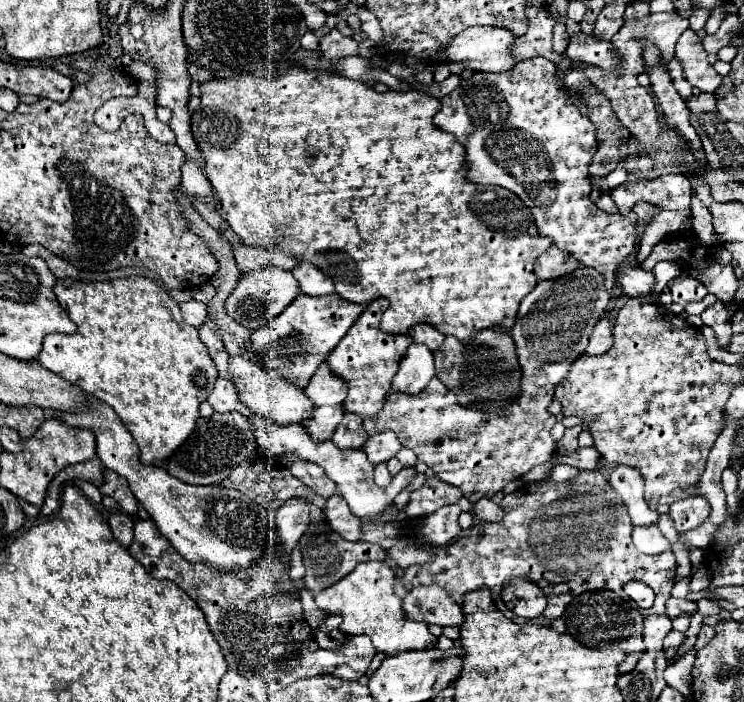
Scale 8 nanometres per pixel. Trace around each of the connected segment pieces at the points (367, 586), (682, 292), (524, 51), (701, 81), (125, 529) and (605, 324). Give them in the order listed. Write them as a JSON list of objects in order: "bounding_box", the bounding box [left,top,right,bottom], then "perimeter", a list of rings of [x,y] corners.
[{"bounding_box":[313,561,437,655],"perimeter":[[[367,561],[357,565],[357,569],[353,569],[349,577],[337,581],[337,585],[331,585],[321,593],[313,593],[313,599],[317,607],[325,609],[327,613],[343,615],[343,623],[339,627],[343,633],[369,635],[375,649],[385,655],[431,649],[437,643],[437,637],[429,633],[425,623],[415,623],[405,619],[405,613],[401,609],[401,599],[393,593],[395,583],[397,583],[397,575],[387,563]]]},{"bounding_box":[669,277,707,305],"perimeter":[[[675,277],[669,281],[669,287],[673,293],[673,301],[679,305],[687,305],[691,301],[701,301],[707,295],[705,285],[701,285],[693,277]]]},{"bounding_box":[513,5,561,63],"perimeter":[[[527,5],[527,17],[529,17],[529,31],[517,39],[513,45],[513,55],[519,59],[533,59],[533,57],[545,57],[553,63],[561,61],[561,55],[553,53],[553,17],[545,9],[535,9]]]},{"bounding_box":[675,31,721,93],"perimeter":[[[683,31],[675,45],[675,57],[683,67],[685,79],[693,87],[699,87],[703,93],[715,93],[717,85],[721,83],[721,75],[713,69],[713,65],[709,65],[707,51],[703,49],[701,37],[695,31]]]},{"bounding_box":[109,513,133,547],"perimeter":[[[113,513],[109,517],[109,527],[111,527],[115,539],[123,547],[131,545],[131,541],[133,541],[133,517],[129,517],[125,513]]]},{"bounding_box":[585,317,613,355],"perimeter":[[[603,317],[597,323],[597,327],[593,329],[585,353],[601,355],[601,353],[607,353],[611,349],[611,345],[613,345],[613,327],[611,327],[611,321],[607,317]]]}]

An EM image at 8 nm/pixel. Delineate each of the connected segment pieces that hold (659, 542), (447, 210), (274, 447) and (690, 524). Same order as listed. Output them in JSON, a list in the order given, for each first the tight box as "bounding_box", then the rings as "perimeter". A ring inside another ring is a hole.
[{"bounding_box":[633,525,671,555],"perimeter":[[[657,525],[633,527],[633,543],[641,553],[647,555],[659,555],[671,547],[671,543],[663,537]]]},{"bounding_box":[191,63,551,343],"perimeter":[[[299,63],[281,71],[279,77],[241,75],[237,79],[209,79],[201,83],[201,93],[201,105],[191,115],[191,131],[205,159],[205,175],[221,199],[225,219],[245,245],[259,245],[267,251],[291,251],[297,263],[309,261],[321,267],[321,271],[333,279],[337,295],[345,301],[365,305],[377,297],[389,299],[391,305],[381,317],[383,333],[407,333],[417,323],[429,323],[443,335],[455,335],[459,341],[469,343],[481,329],[499,327],[509,331],[513,327],[521,299],[537,285],[533,263],[541,253],[549,249],[551,239],[539,237],[531,211],[517,195],[507,189],[479,191],[477,185],[471,185],[465,179],[465,149],[457,143],[455,137],[431,123],[433,115],[439,111],[439,99],[423,91],[377,93],[363,81],[351,81],[327,71],[309,71]],[[491,201],[495,201],[493,211],[479,209],[479,205],[489,205]]]},{"bounding_box":[249,415,417,519],"perimeter":[[[251,415],[249,421],[253,423],[253,433],[257,437],[259,451],[263,455],[299,457],[299,459],[305,459],[305,461],[311,461],[311,463],[323,467],[327,477],[337,483],[337,493],[345,497],[351,513],[357,517],[371,519],[371,517],[381,515],[417,473],[415,467],[403,467],[401,473],[397,473],[387,487],[377,487],[373,481],[373,465],[367,461],[367,457],[361,449],[337,449],[337,445],[333,445],[331,439],[317,443],[317,441],[313,441],[313,437],[309,437],[309,431],[303,425],[283,427],[283,425],[269,421],[267,417],[261,417],[261,415]]]},{"bounding_box":[669,495,711,531],"perimeter":[[[689,495],[681,501],[675,501],[669,509],[671,519],[677,525],[677,531],[687,531],[701,525],[711,513],[711,505],[701,495]]]}]

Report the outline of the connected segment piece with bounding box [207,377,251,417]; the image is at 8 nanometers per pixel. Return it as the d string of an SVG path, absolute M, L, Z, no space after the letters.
M217 379L215 383L215 389L211 391L211 395L207 397L207 401L211 403L211 407L217 411L217 413L229 413L229 411L239 411L243 415L251 415L251 409L245 407L239 397L237 397L237 391L235 391L235 385L227 379Z

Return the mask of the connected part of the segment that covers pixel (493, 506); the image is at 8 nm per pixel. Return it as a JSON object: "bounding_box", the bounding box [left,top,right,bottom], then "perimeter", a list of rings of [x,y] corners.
{"bounding_box":[473,497,503,521],"perimeter":[[[483,497],[481,501],[477,501],[473,505],[473,513],[483,521],[501,521],[501,517],[503,517],[503,509],[487,497]]]}

